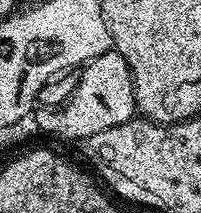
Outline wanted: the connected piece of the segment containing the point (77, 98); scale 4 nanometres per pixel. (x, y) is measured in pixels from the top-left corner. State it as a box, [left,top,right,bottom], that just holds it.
[33,49,136,141]

